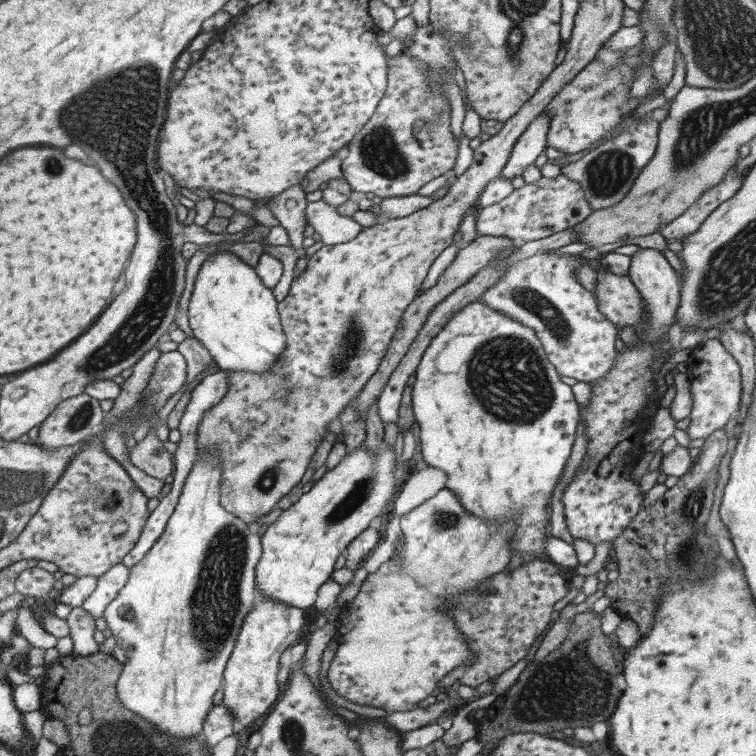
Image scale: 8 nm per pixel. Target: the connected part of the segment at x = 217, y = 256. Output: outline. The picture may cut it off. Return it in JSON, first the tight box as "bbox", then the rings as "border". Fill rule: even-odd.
{"bbox":[188,251,286,372],"border":[[[217,251],[210,254],[198,272],[188,304],[190,328],[224,371],[268,372],[286,348],[286,335],[273,290],[266,288],[255,268],[236,254]]]}

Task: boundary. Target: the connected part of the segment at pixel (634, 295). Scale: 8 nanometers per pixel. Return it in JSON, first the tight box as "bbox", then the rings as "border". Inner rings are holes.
{"bbox":[593,267,643,328],"border":[[[605,267],[596,270],[598,284],[593,291],[598,311],[617,328],[635,328],[642,317],[643,298],[629,276],[616,276]]]}

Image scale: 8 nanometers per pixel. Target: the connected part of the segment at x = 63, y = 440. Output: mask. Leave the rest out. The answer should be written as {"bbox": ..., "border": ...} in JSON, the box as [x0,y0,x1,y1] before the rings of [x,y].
{"bbox":[38,393,106,449],"border":[[[82,393],[80,395],[66,398],[66,400],[63,400],[58,404],[58,406],[39,425],[38,444],[44,445],[50,449],[78,444],[86,440],[86,438],[94,435],[96,432],[99,432],[105,415],[106,413],[100,409],[100,401],[88,396],[88,394]]]}

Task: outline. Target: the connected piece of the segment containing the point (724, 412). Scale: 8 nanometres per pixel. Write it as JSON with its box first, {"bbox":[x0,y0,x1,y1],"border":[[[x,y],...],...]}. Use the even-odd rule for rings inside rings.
{"bbox":[685,337,742,440],"border":[[[707,337],[700,347],[689,354],[686,364],[692,393],[692,410],[689,415],[690,424],[685,431],[691,440],[705,439],[736,416],[742,399],[741,368],[719,339]]]}

